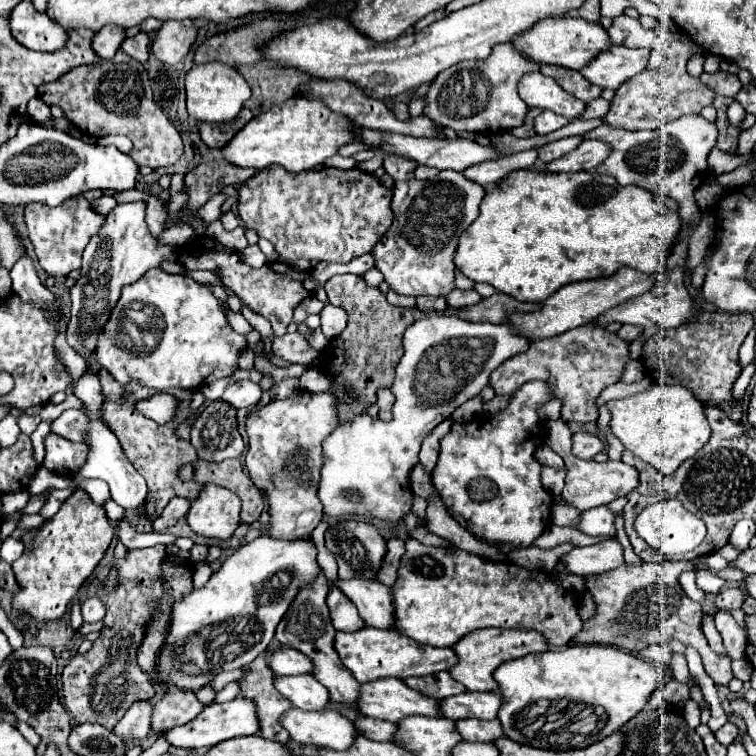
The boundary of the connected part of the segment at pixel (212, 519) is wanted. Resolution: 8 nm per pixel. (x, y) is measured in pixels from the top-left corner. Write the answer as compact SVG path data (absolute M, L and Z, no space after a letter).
M207 485L193 501L187 513L187 523L197 535L227 541L241 523L239 511L241 501L235 493L217 485Z

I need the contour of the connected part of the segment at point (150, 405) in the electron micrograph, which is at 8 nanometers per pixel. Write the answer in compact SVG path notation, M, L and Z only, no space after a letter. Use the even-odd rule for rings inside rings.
M157 393L157 395L153 395L153 397L145 399L145 401L139 401L137 409L145 417L149 417L155 423L161 425L161 423L173 421L173 417L179 411L179 401L177 401L177 397L173 397L169 393Z

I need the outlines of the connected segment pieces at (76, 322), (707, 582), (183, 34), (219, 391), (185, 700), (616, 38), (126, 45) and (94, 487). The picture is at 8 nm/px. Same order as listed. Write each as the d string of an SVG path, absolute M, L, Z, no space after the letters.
M145 201L119 203L107 215L101 231L93 235L85 247L81 277L77 285L71 287L73 307L67 323L67 343L81 357L91 357L111 317L111 307L115 307L121 297L121 287L135 283L151 267L159 267L163 261L177 261L175 249L175 245L163 245L149 233L145 223Z
M699 571L699 573L697 573L697 585L699 585L699 589L703 589L705 593L715 593L715 595L717 595L717 593L723 589L725 579L717 577L717 575L711 573L711 571Z
M191 19L187 21L165 21L157 31L151 49L153 55L163 65L175 65L185 59L193 41L197 37L197 27Z
M231 375L221 377L219 381L213 381L211 385L205 385L205 387L203 387L205 397L207 397L207 399L219 399L219 397L223 397L225 389L229 387L229 381L231 381Z
M173 689L155 703L151 727L155 733L163 733L163 729L173 729L187 721L193 721L201 709L205 709L205 705L195 697L195 693Z
M627 15L615 17L607 33L613 45L623 45L623 47L653 47L655 45L655 31L643 29L637 19Z
M139 33L131 39L125 39L121 47L127 55L131 55L133 59L137 59L141 63L145 63L149 59L149 37L147 37L147 33Z
M85 479L85 481L81 481L79 487L81 487L85 493L89 493L89 495L97 501L97 505L105 505L105 503L111 499L111 493L109 493L109 489L107 489L107 485L105 485L103 481Z

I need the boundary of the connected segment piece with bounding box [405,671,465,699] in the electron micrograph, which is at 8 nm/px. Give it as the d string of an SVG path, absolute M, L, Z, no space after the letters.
M447 671L437 673L437 675L429 675L429 677L421 677L421 679L405 679L405 683L413 689L417 689L419 693L433 697L433 699L447 699L451 695L459 695L463 693L463 685L459 685L459 681L455 681Z

